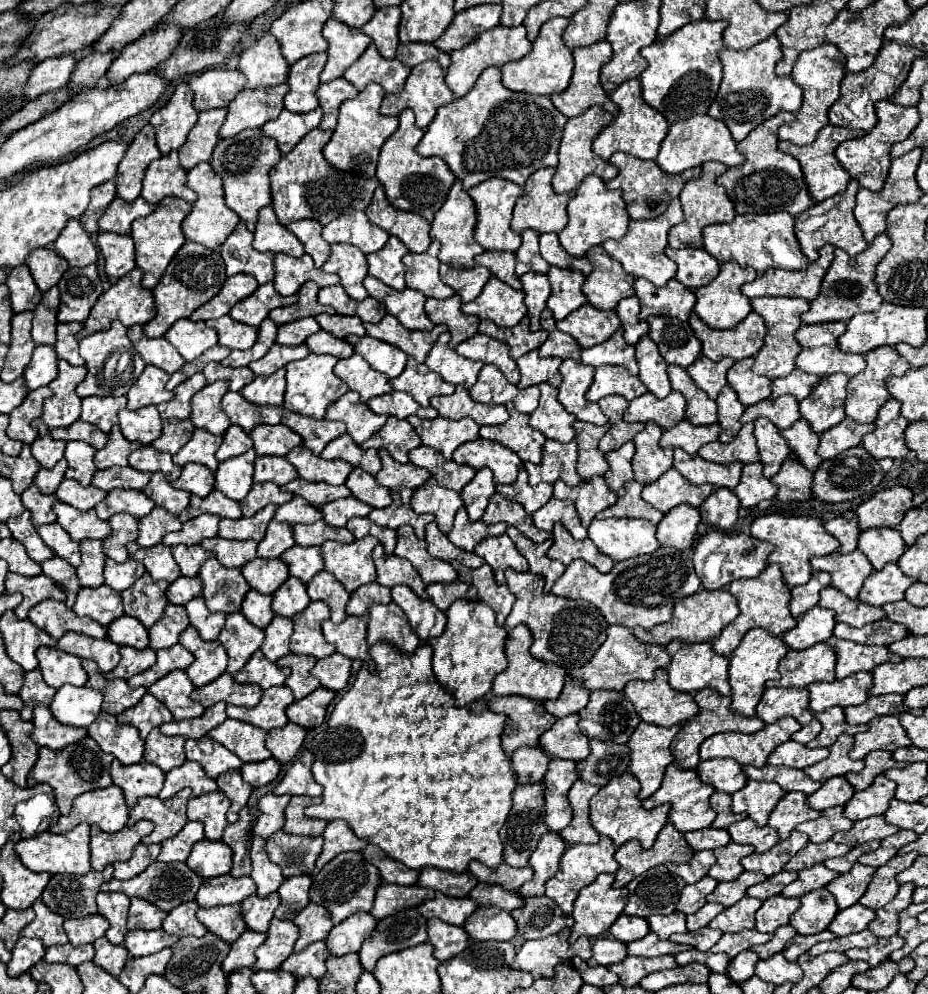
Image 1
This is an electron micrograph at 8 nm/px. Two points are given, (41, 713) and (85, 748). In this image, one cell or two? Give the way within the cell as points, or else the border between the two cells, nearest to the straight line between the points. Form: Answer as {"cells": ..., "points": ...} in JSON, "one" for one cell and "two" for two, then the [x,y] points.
{"cells":"two","points":[[39,747],[46,746],[48,749],[53,750],[63,749],[88,736]]}

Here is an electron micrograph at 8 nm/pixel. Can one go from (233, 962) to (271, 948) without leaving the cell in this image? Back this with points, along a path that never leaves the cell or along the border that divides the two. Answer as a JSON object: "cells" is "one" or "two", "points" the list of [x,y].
{"cells":"two","points":[[251,968],[257,961],[255,952],[268,938],[267,933]]}

